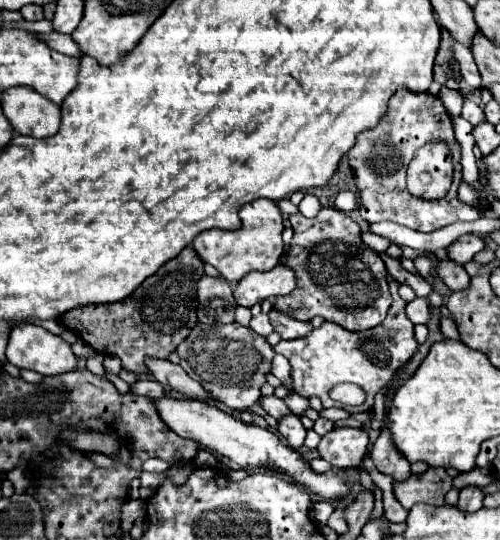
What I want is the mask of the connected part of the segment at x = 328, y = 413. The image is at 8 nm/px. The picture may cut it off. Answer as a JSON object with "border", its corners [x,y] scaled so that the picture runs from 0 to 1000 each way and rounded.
{"border":[[[646,756],[640,763],[640,770],[658,778],[674,780],[702,772],[702,767],[682,756]]]}

